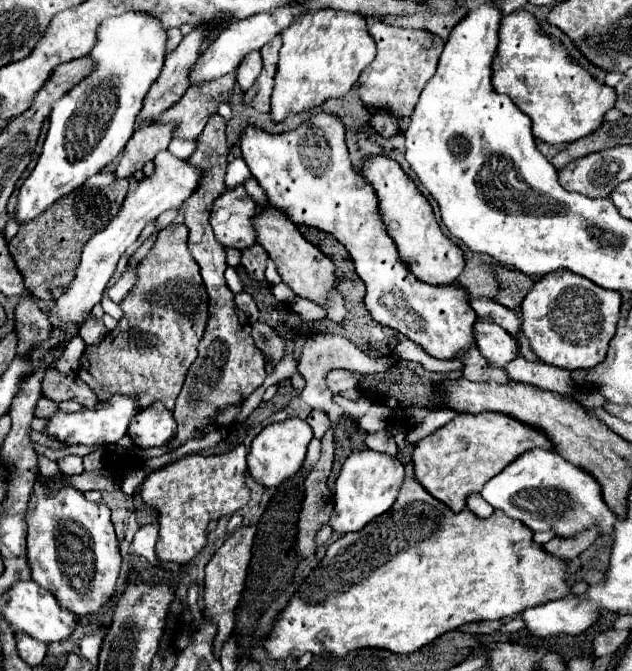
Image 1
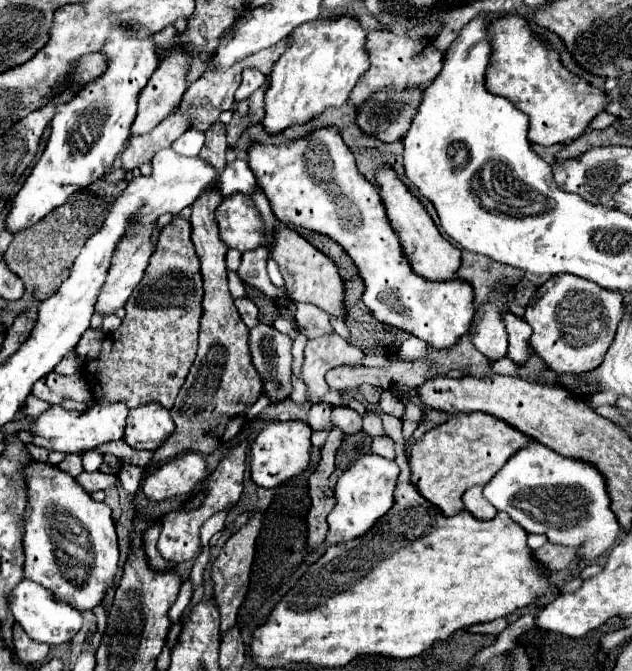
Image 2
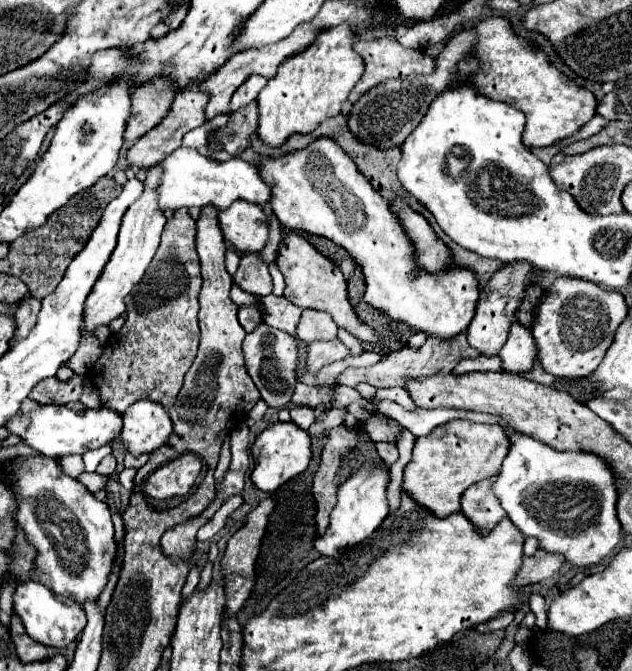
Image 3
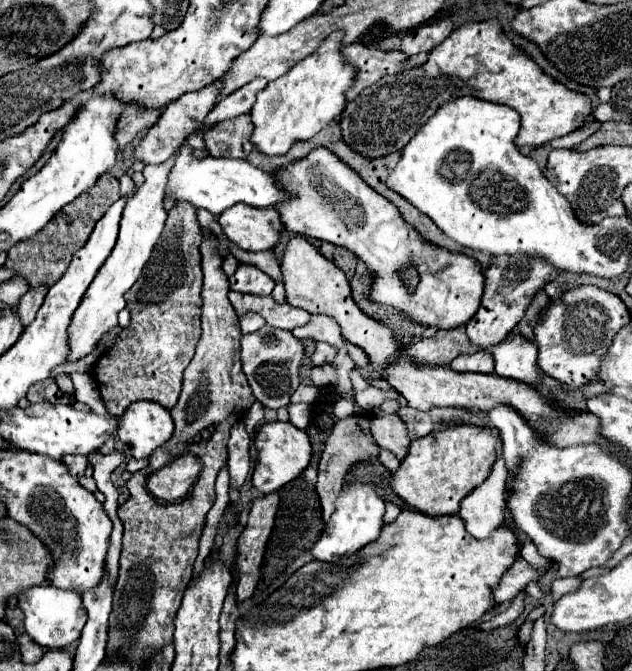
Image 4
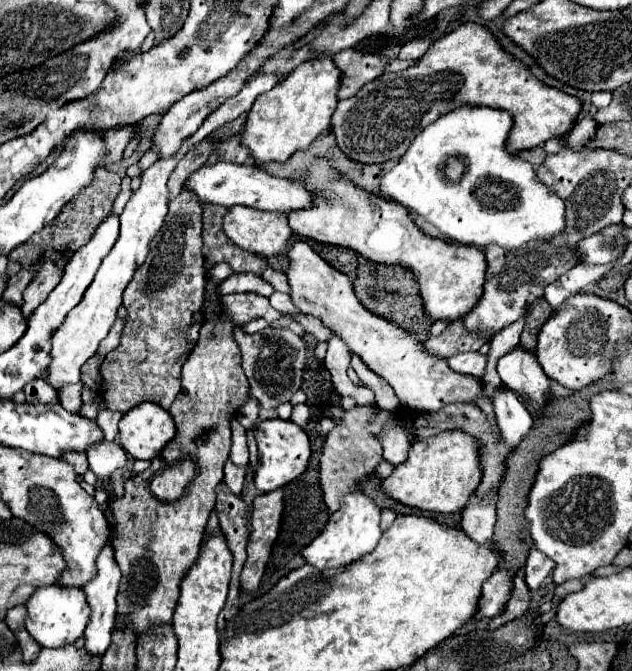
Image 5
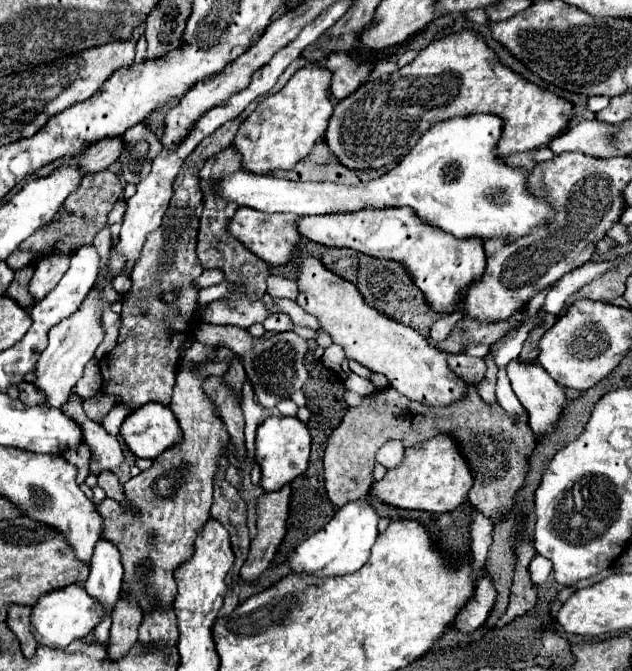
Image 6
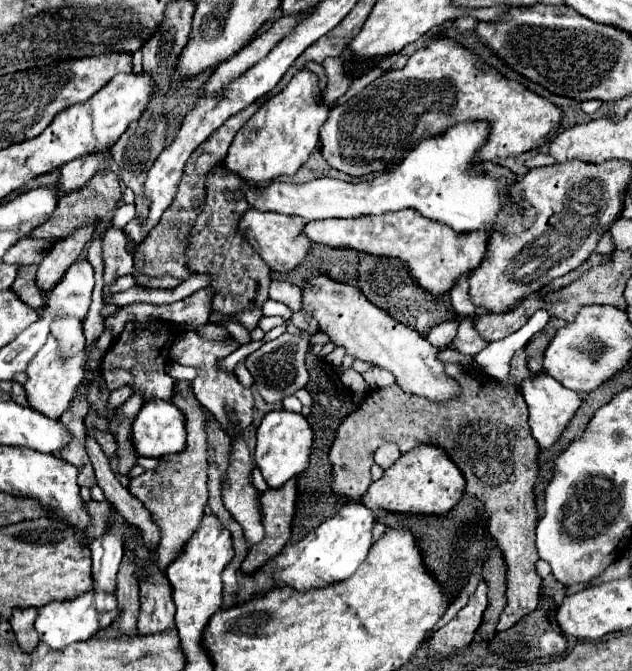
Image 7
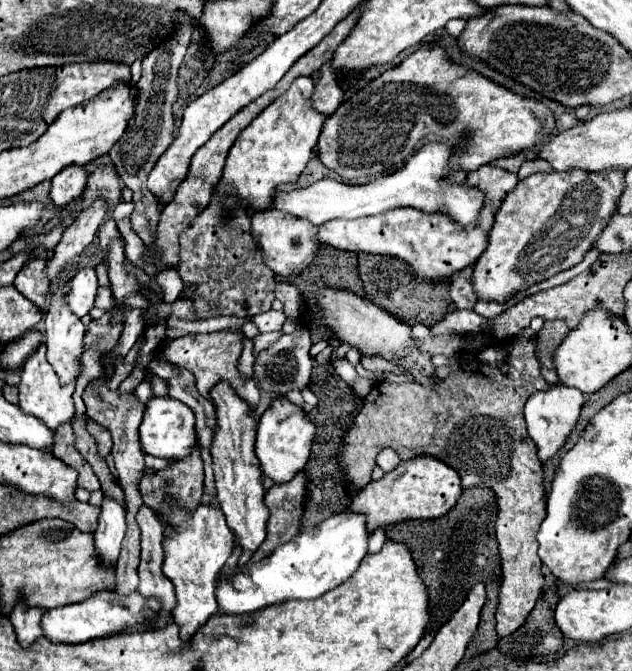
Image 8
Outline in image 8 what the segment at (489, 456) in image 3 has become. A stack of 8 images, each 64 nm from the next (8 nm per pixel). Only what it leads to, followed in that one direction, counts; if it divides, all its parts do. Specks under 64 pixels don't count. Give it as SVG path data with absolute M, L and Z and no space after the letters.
M416 456L400 464L400 468L384 474L382 480L364 486L348 506L350 512L366 516L368 534L384 530L386 526L408 522L408 520L434 520L444 516L460 498L460 476L432 456Z

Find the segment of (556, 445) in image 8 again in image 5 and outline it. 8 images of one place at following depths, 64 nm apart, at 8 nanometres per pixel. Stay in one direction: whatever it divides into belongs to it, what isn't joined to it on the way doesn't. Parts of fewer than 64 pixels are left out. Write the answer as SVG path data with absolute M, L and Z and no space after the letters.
M518 346L498 360L498 374L534 418L544 414L550 400L550 378L544 374L534 354Z

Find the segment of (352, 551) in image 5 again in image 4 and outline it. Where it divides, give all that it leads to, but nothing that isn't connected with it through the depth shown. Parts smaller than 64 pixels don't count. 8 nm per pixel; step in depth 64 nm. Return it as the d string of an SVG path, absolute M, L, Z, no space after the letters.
M348 484L342 488L336 512L328 520L322 536L318 542L310 548L310 554L318 562L338 562L346 554L356 554L366 544L374 542L380 536L382 530L382 518L384 518L384 500L376 494L376 488L372 484Z

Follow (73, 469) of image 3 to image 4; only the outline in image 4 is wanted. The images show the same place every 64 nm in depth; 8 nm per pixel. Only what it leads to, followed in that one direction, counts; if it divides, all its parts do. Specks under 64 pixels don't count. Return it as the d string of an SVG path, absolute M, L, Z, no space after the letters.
M64 456L62 462L68 466L68 470L70 470L70 474L74 478L82 478L84 470L88 466L88 458L86 456Z

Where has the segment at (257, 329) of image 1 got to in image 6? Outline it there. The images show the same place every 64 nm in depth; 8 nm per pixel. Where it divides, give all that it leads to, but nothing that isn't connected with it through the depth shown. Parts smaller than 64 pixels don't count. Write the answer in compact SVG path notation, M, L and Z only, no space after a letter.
M200 322L196 326L194 338L208 346L226 346L232 348L236 354L242 356L242 366L254 386L254 394L258 396L260 404L266 408L274 408L280 400L290 398L296 390L300 390L308 380L308 370L304 366L306 354L306 340L294 332L280 332L268 340L252 338L244 328L238 326L216 326L208 322Z

